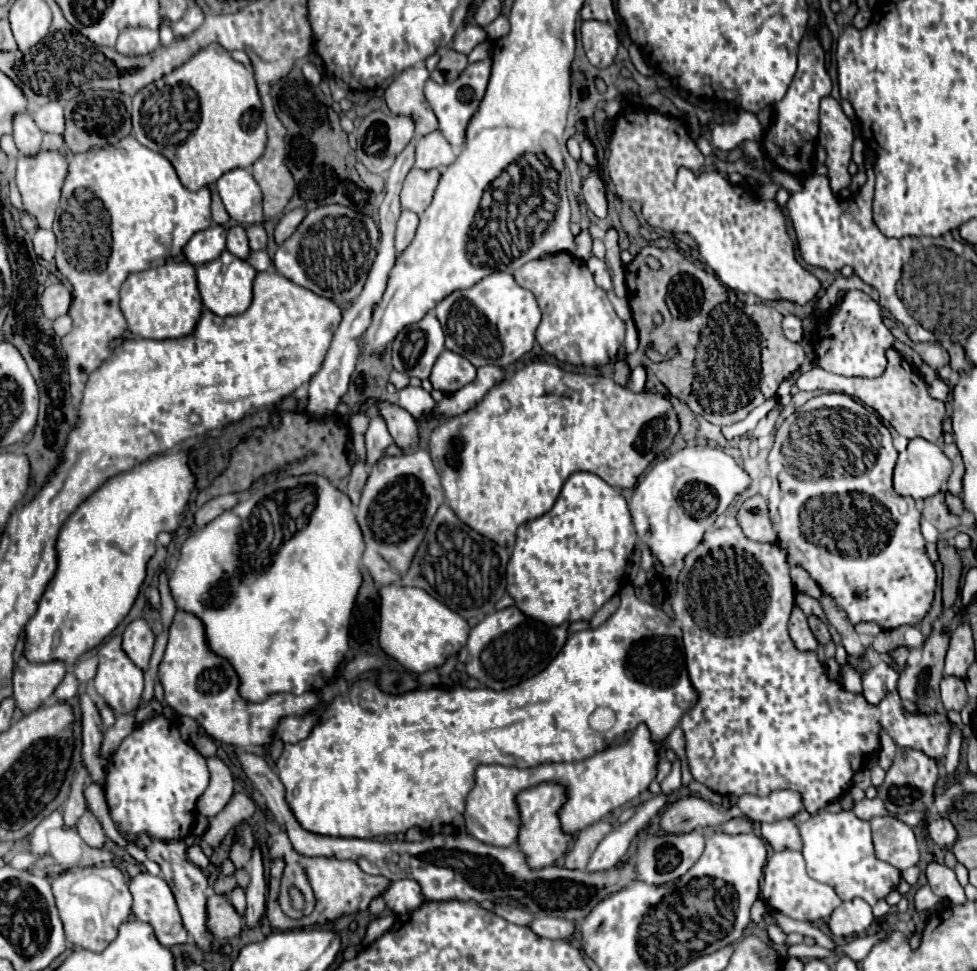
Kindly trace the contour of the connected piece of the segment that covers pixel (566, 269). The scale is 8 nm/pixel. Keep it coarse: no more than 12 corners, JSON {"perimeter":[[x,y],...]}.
{"perimeter":[[570,253],[512,273],[542,311],[540,347],[572,365],[604,365],[624,321]]}

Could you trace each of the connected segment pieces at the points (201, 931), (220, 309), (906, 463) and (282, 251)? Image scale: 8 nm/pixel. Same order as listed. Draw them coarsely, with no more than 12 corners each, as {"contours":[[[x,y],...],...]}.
{"contours":[[[122,833],[160,865],[186,931],[202,951],[208,879],[186,859],[184,839]],[[230,251],[198,265],[198,289],[212,313],[250,307],[256,269]],[[910,439],[896,461],[898,495],[926,499],[950,477],[936,443]],[[344,205],[306,213],[272,265],[342,305],[360,295],[380,231]]]}

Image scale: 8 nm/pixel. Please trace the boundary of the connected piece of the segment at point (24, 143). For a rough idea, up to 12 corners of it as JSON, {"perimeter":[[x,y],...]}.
{"perimeter":[[28,113],[14,117],[14,141],[22,155],[40,151],[42,131]]}

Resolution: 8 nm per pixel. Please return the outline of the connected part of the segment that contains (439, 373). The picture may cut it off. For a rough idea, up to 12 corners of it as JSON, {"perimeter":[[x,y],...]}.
{"perimeter":[[448,349],[430,375],[432,387],[454,393],[476,379],[476,367]]}

